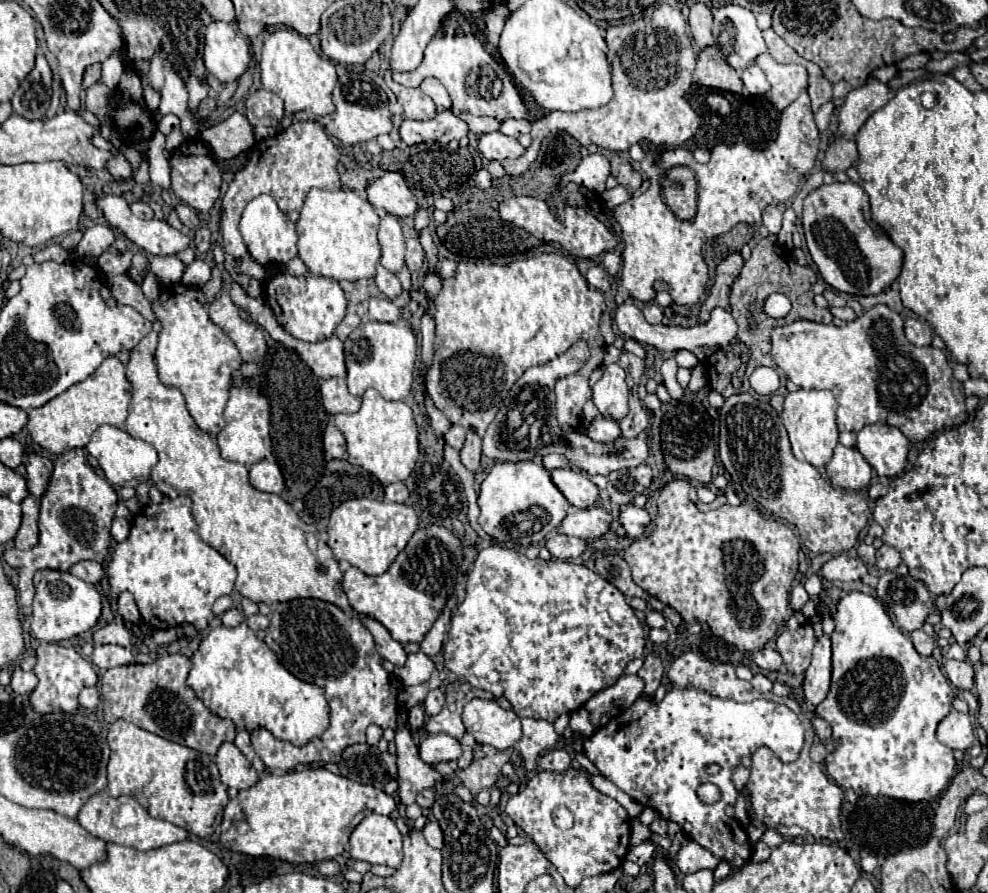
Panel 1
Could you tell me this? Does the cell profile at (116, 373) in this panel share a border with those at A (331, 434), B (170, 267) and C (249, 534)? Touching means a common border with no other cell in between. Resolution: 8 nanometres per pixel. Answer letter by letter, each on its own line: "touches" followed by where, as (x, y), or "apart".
A: apart
B: apart
C: touches (130, 393)

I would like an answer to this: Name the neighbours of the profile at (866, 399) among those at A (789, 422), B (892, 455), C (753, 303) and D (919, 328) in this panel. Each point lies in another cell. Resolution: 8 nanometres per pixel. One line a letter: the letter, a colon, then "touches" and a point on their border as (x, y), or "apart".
A: touches (834, 397)
B: touches (890, 425)
C: touches (800, 319)
D: touches (908, 339)

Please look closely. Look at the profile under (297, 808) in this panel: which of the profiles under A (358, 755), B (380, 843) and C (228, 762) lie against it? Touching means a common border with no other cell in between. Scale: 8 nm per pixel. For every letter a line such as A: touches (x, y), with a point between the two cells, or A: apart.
A: touches (360, 782)
B: touches (361, 821)
C: touches (252, 786)

